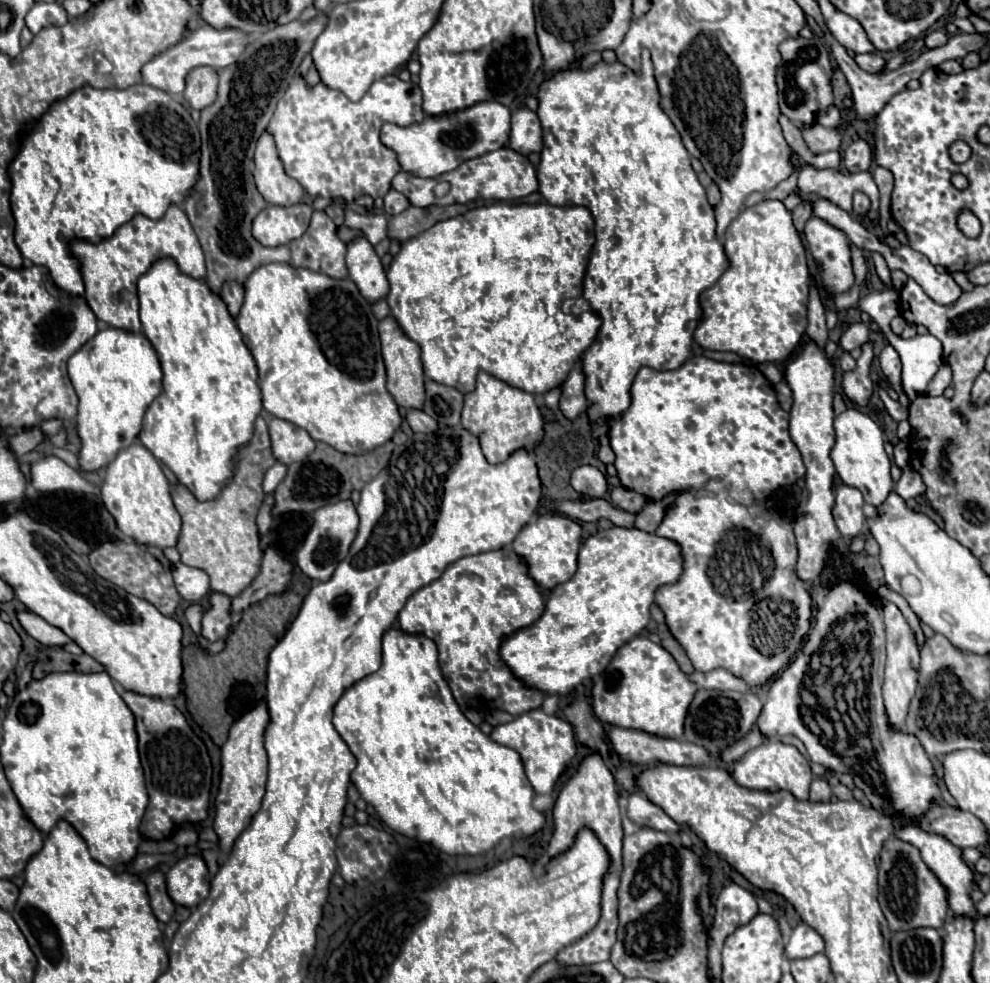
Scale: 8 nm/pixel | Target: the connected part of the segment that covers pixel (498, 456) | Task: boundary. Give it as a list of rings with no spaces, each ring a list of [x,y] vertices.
[[[483,371],[477,377],[475,391],[465,395],[461,427],[479,437],[481,451],[491,465],[507,461],[507,457],[519,449],[535,451],[535,447],[543,441],[543,419],[533,395],[511,387]]]

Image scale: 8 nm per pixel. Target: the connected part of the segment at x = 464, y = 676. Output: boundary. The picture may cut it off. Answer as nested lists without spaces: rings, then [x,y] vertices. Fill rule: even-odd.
[[[503,547],[499,551],[469,555],[455,561],[445,569],[445,573],[437,581],[413,593],[399,613],[399,629],[411,635],[421,633],[427,639],[435,641],[443,677],[449,683],[453,697],[461,709],[471,707],[483,713],[501,709],[511,715],[521,715],[531,709],[539,709],[545,695],[539,689],[529,689],[521,679],[513,675],[513,671],[501,659],[499,647],[509,635],[533,625],[543,615],[543,611],[543,597],[533,579],[527,575],[527,567],[521,563],[521,559],[511,547]]]

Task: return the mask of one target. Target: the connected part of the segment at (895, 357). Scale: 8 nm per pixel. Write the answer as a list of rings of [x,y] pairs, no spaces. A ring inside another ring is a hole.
[[[885,343],[885,347],[879,353],[879,367],[885,373],[889,385],[895,391],[899,391],[901,389],[899,387],[899,383],[901,383],[901,359],[899,359],[899,353],[889,343]]]

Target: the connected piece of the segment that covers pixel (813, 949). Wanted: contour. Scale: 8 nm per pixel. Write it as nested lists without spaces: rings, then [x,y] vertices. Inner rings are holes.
[[[799,923],[793,931],[791,937],[785,945],[785,951],[789,953],[791,959],[797,957],[811,957],[815,953],[825,951],[825,941],[819,933],[815,933],[815,929],[811,929],[807,923]]]

